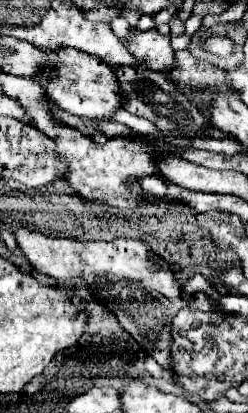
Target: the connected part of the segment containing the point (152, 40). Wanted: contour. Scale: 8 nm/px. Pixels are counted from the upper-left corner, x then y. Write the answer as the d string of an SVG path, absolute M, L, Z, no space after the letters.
M157 28L147 32L135 30L135 34L127 40L127 48L139 60L141 68L151 68L155 72L161 72L171 82L169 70L175 64L171 36L161 36Z

